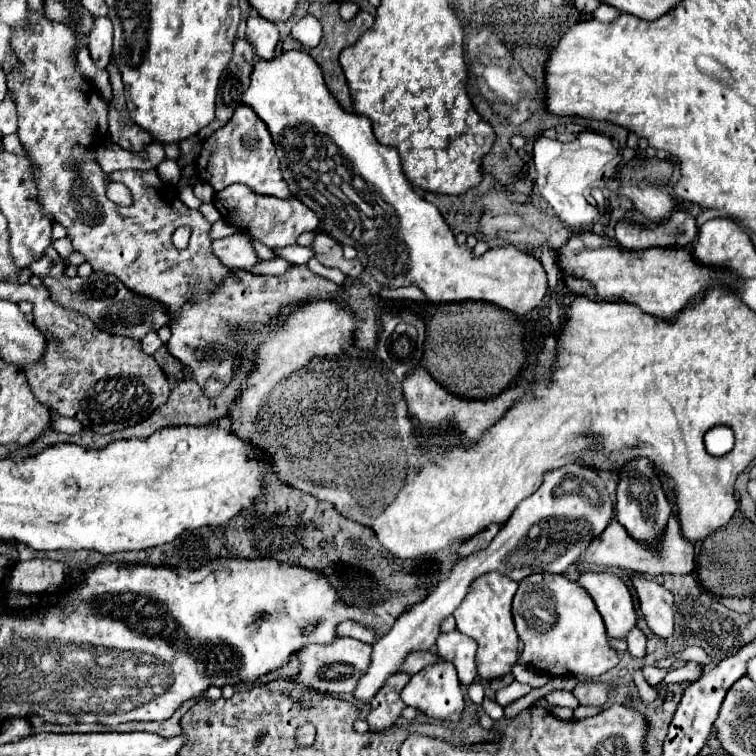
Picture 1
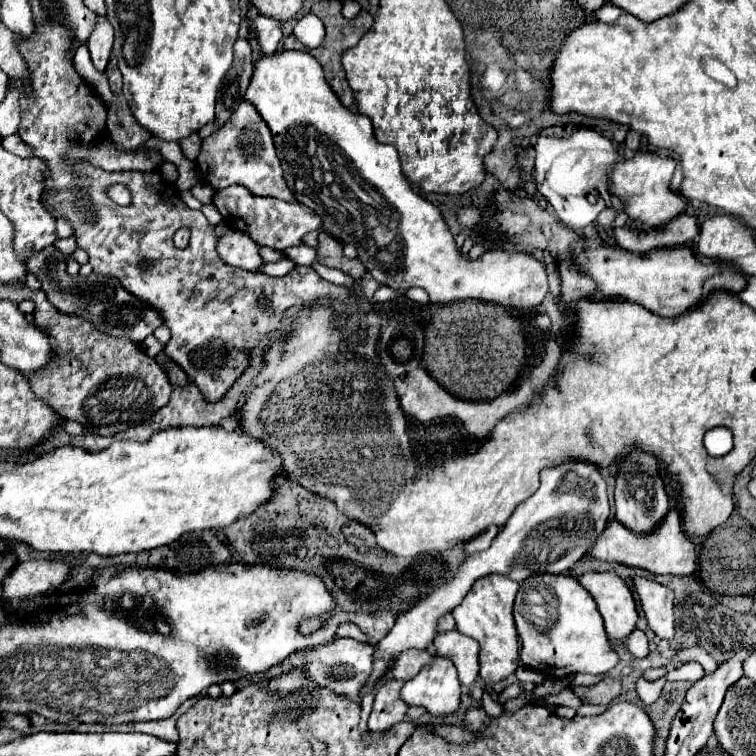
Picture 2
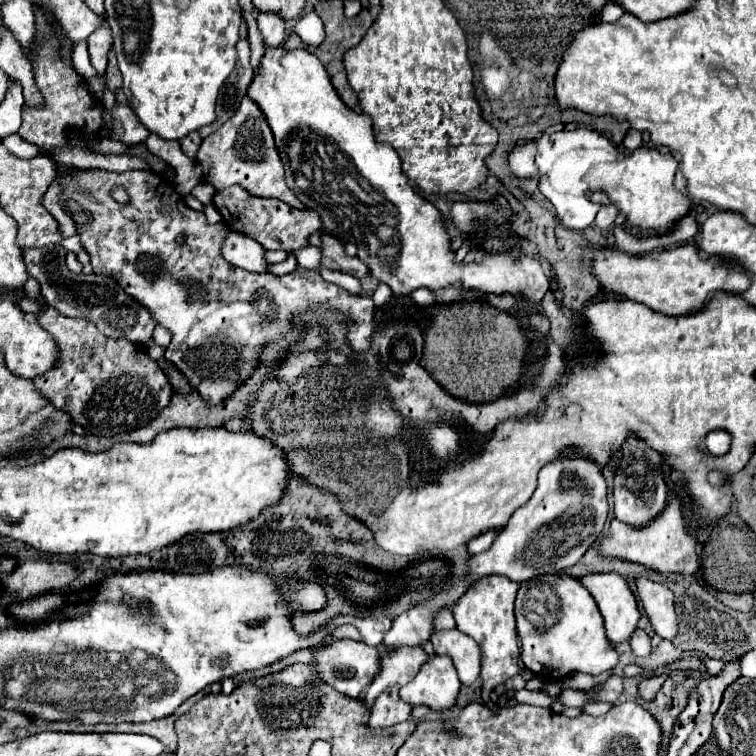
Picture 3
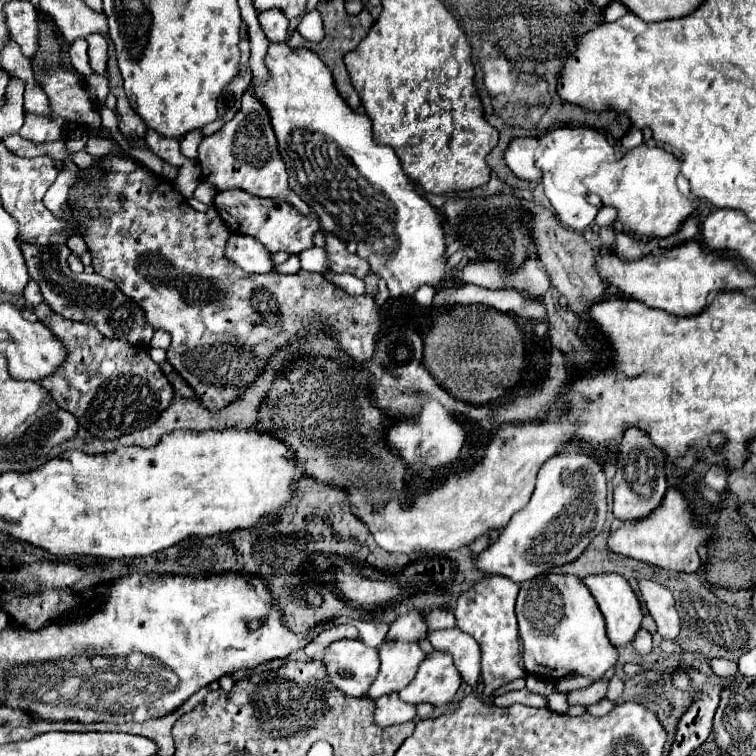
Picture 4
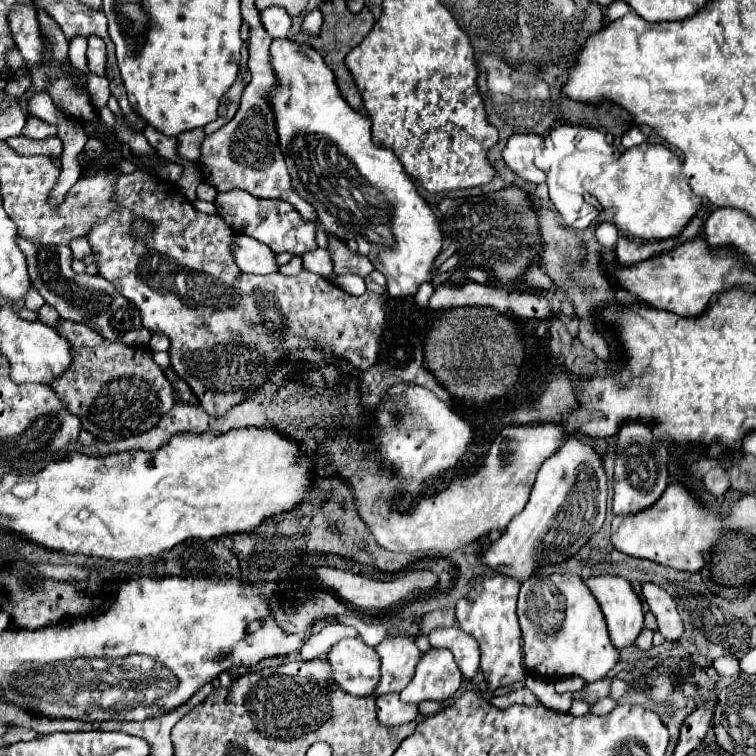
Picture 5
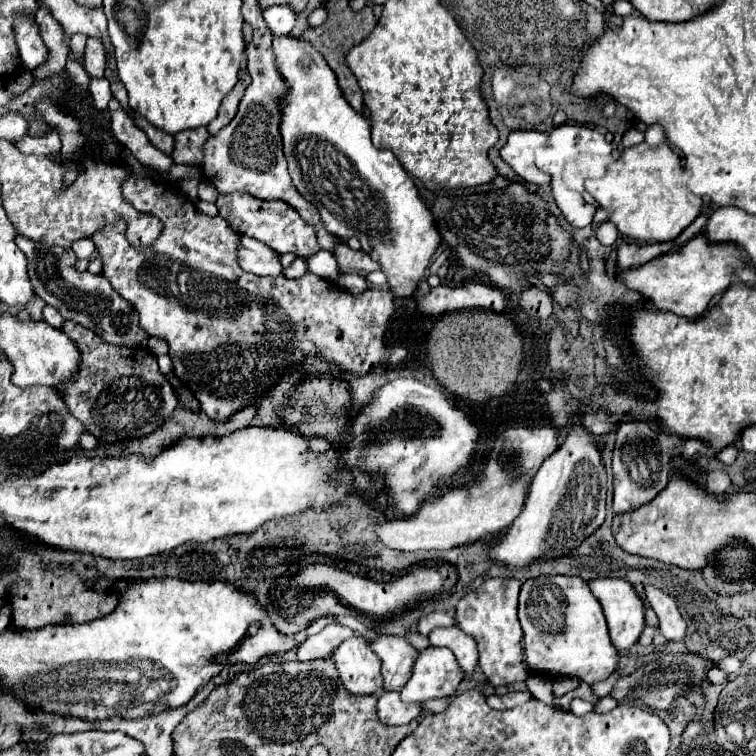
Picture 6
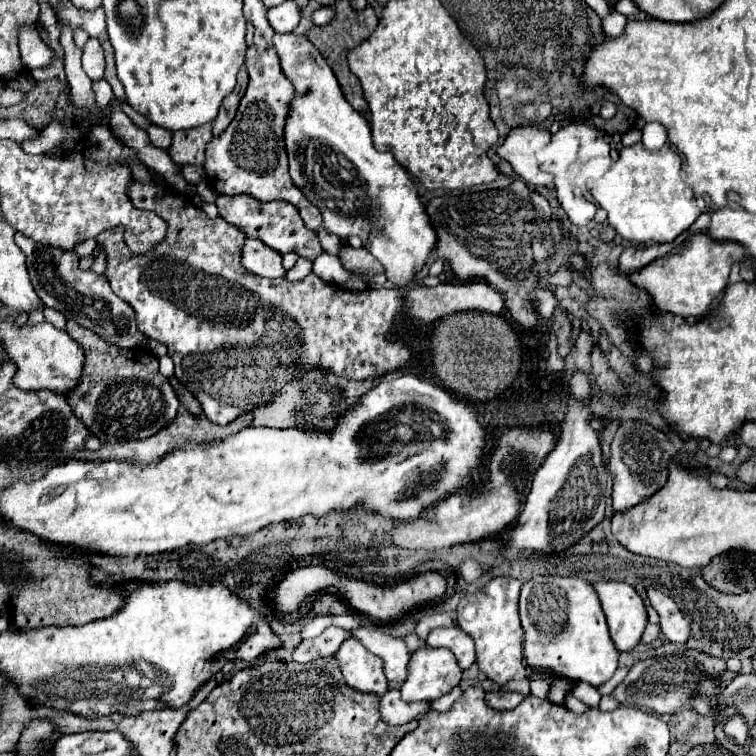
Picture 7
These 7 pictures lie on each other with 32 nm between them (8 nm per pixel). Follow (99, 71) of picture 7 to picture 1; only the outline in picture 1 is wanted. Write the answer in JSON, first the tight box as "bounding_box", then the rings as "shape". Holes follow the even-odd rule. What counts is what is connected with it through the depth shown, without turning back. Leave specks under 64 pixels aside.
{"bounding_box":[88,18,112,70],"shape":[[[96,18],[88,36],[88,50],[96,68],[104,70],[112,56],[112,22],[108,18]]]}

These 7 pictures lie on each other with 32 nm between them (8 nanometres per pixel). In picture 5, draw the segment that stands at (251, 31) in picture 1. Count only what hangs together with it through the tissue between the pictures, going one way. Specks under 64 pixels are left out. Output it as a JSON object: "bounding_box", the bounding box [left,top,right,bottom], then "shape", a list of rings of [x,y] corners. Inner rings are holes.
{"bounding_box":[260,6,292,38],"shape":[[[272,6],[272,8],[262,10],[260,16],[264,22],[264,28],[268,30],[268,34],[272,38],[286,38],[288,36],[288,32],[292,28],[292,16],[288,14],[286,8]]]}

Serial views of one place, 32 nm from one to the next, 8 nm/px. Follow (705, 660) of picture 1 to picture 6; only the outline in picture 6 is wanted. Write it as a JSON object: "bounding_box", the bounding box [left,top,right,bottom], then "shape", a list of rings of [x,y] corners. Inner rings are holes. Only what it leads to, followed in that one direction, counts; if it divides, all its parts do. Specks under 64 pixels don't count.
{"bounding_box":[718,656,741,676],"shape":[[[728,656],[728,658],[720,659],[718,666],[721,670],[726,671],[732,676],[736,676],[741,668],[741,662],[733,656]]]}

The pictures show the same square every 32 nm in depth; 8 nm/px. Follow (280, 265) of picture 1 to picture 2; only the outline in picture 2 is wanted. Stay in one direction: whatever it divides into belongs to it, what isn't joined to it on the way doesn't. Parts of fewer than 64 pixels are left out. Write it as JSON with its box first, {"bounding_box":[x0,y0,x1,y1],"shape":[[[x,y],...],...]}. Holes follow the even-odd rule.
{"bounding_box":[262,258,296,276],"shape":[[[284,258],[284,260],[280,260],[280,262],[264,264],[264,266],[262,266],[262,272],[268,274],[268,276],[284,276],[284,274],[288,274],[292,268],[296,268],[296,262],[290,260],[290,258]]]}

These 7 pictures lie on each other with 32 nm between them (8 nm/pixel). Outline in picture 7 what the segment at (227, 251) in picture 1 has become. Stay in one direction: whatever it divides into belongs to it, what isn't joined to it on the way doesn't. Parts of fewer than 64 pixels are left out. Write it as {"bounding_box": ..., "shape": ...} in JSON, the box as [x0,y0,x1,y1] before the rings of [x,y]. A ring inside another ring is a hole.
{"bounding_box":[242,238,286,278],"shape":[[[248,238],[242,248],[242,264],[246,270],[256,272],[264,278],[282,278],[286,276],[286,270],[282,266],[282,254],[272,252],[266,244],[262,244],[256,238]]]}

